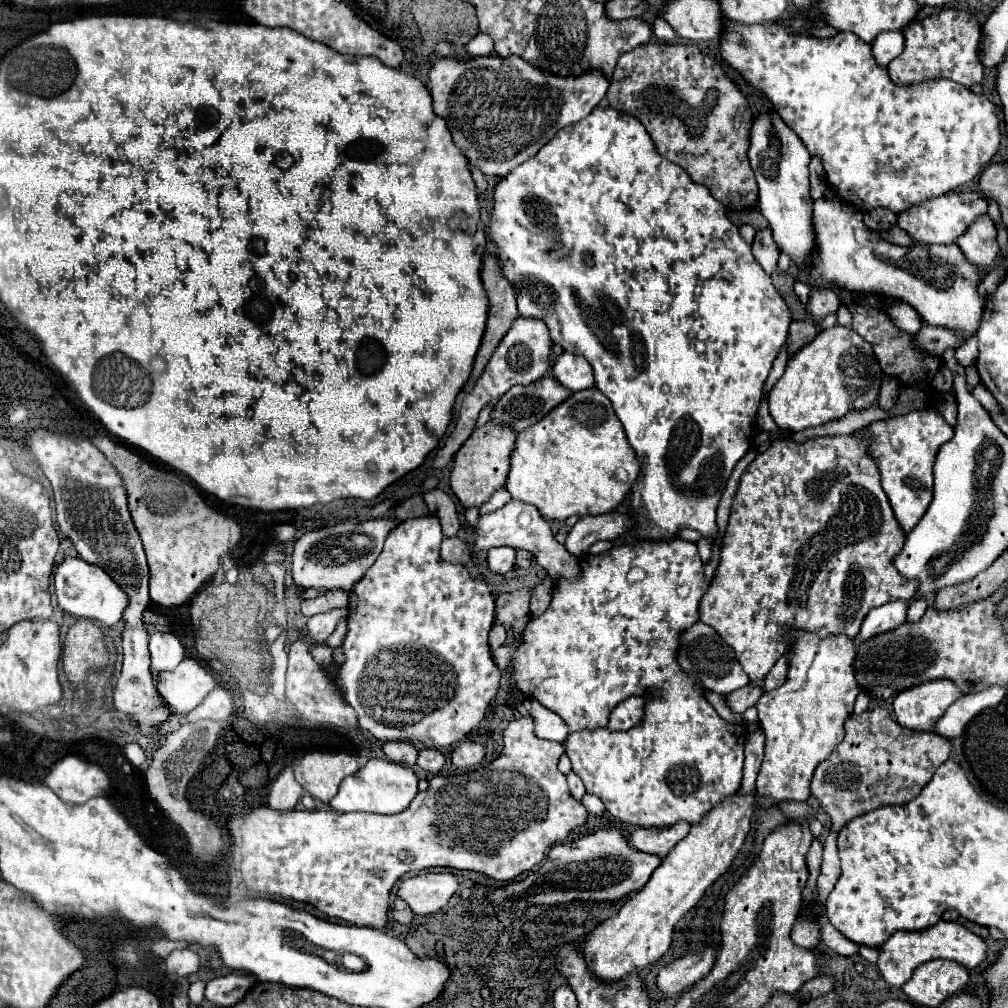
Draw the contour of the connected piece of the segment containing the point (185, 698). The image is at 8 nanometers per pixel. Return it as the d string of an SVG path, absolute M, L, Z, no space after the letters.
M185 658L173 672L157 676L157 690L173 712L187 714L217 686L213 674L193 658Z

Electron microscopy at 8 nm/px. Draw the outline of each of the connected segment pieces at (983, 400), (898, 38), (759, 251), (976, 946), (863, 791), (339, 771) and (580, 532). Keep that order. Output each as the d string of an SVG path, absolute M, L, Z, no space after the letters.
M979 384L973 389L972 395L983 405L986 410L994 413L1001 412L998 402L983 384Z
M901 30L883 32L873 40L871 48L877 64L887 66L891 60L895 60L903 52L903 32Z
M769 228L757 230L751 248L753 248L753 256L755 256L755 260L761 264L761 268L763 268L767 274L773 274L773 270L777 268L779 248L773 244L773 238L771 238Z
M939 920L935 926L929 926L925 930L915 930L915 932L893 932L889 936L889 940L885 940L885 944L879 946L879 960L877 966L883 974L883 978L891 984L901 988L913 974L913 970L917 966L921 966L923 962L935 960L935 958L947 958L953 962L963 964L965 968L975 968L983 962L987 952L985 942L969 932L965 926L957 924L957 922L945 922Z
M871 708L859 716L851 714L845 720L845 738L843 742L831 752L827 760L823 760L811 780L811 794L819 800L821 808L829 814L833 822L833 830L839 832L849 820L869 812L871 808L879 808L881 804L903 804L913 800L923 788L925 782L931 780L933 772L949 759L951 743L948 739L935 732L913 732L899 726L887 708Z
M311 752L293 766L295 780L321 802L329 802L341 780L357 770L357 758L345 752Z
M599 514L599 516L583 516L567 534L565 548L575 554L587 554L589 546L599 540L615 540L631 528L631 520L627 514Z

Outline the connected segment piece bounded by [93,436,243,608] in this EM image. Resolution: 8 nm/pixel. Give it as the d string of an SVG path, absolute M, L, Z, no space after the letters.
M95 436L93 444L119 470L127 490L131 520L143 540L149 564L149 592L159 606L173 608L189 602L197 590L213 578L221 556L243 542L241 524L205 504L199 490L175 472L147 464L137 452L113 442L109 436Z

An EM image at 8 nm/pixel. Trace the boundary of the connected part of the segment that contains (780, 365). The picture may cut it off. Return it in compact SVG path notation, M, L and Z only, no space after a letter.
M783 345L779 355L775 359L773 368L771 369L771 372L769 373L769 376L765 382L765 394L771 390L771 388L785 371L785 367L788 362L787 347L787 345Z

